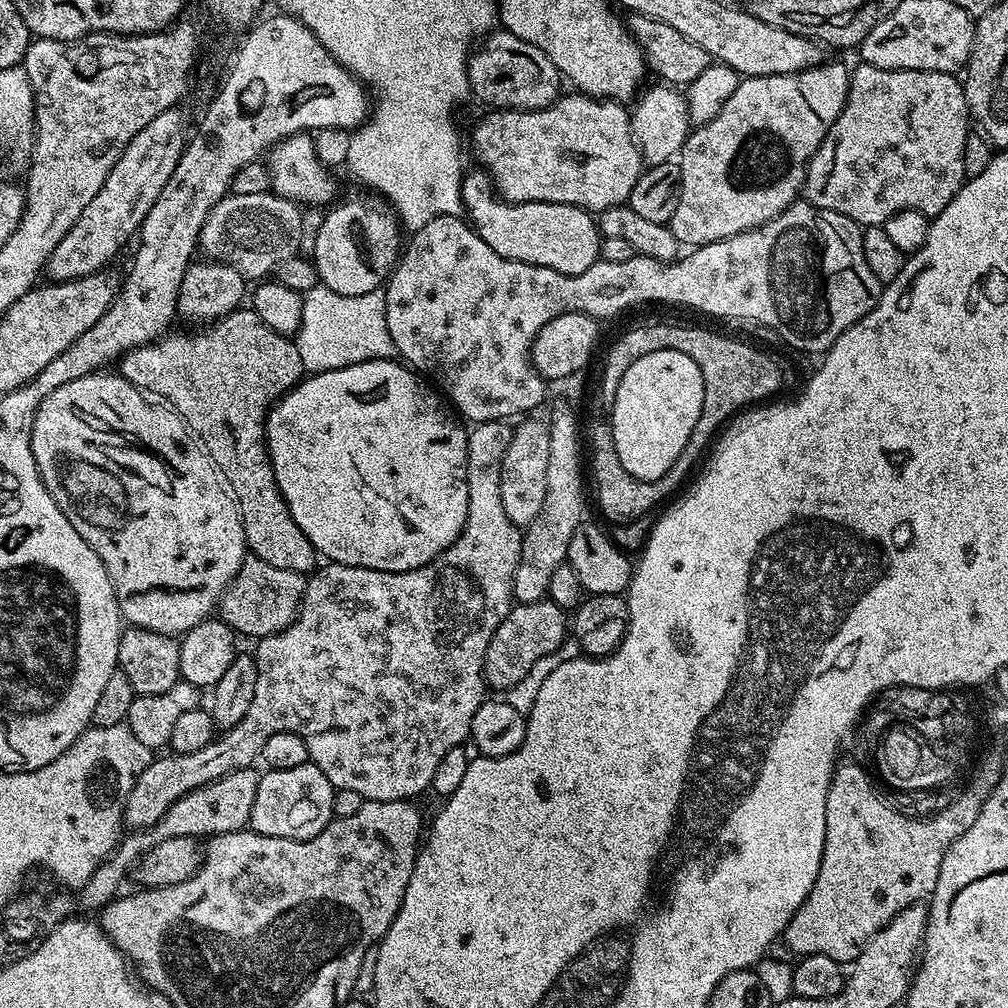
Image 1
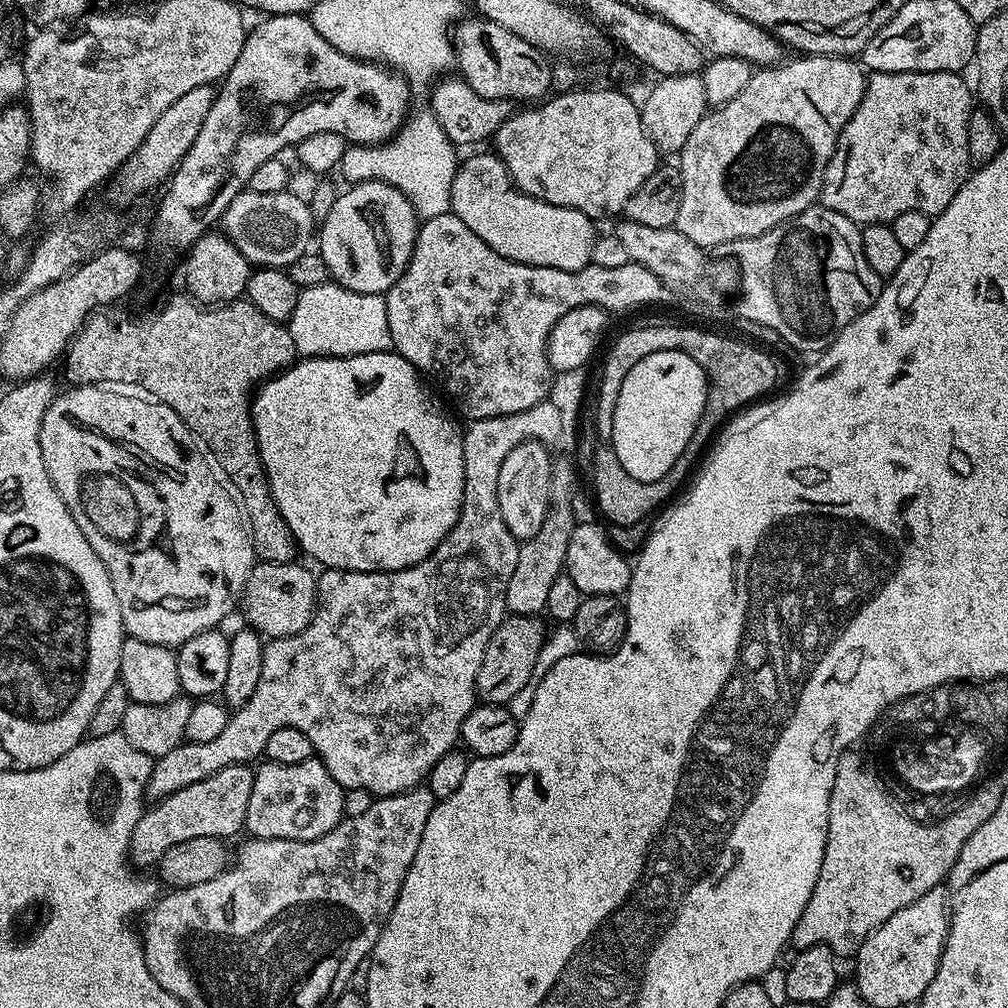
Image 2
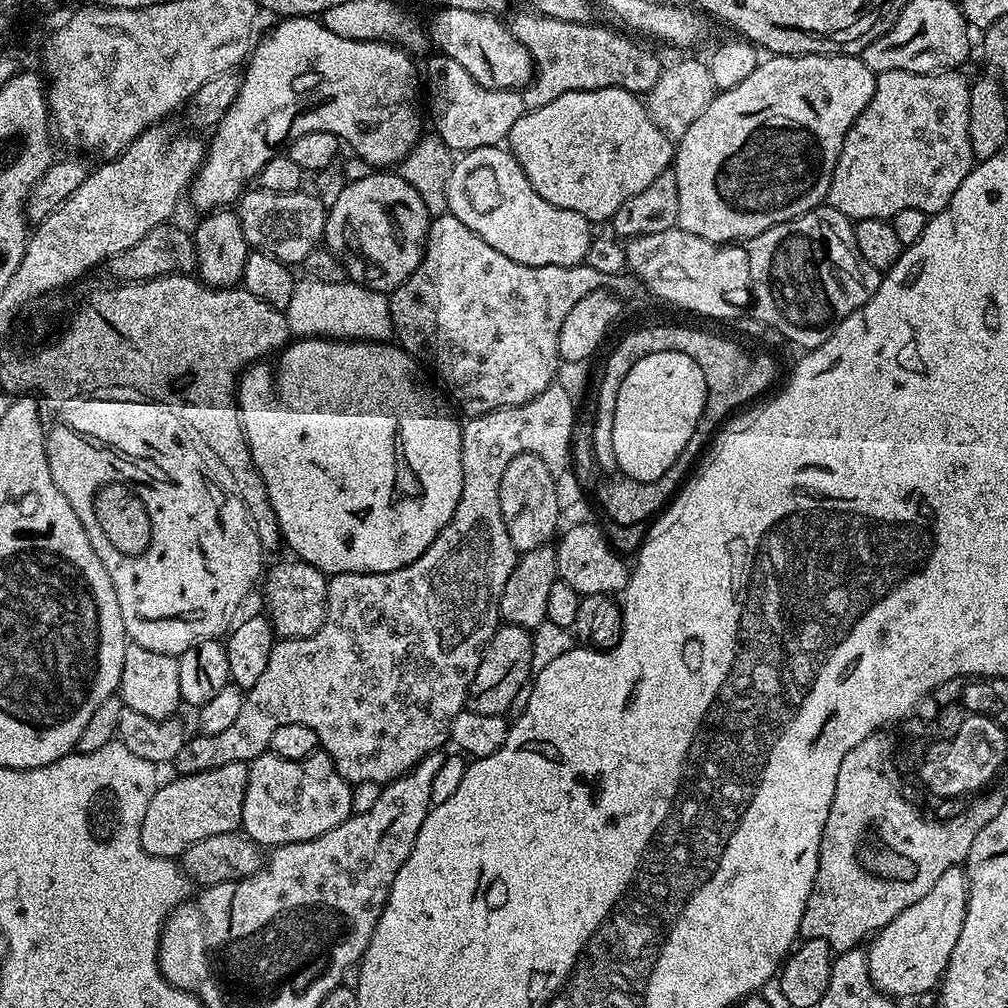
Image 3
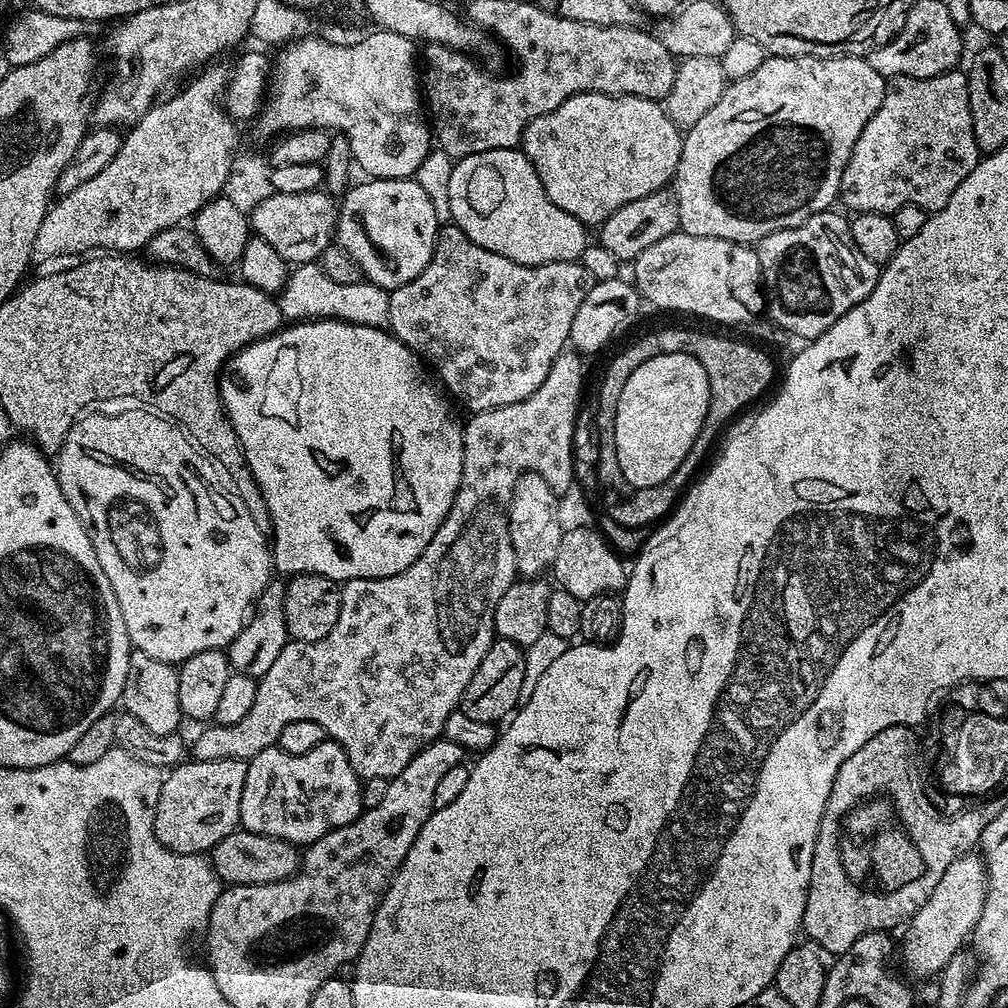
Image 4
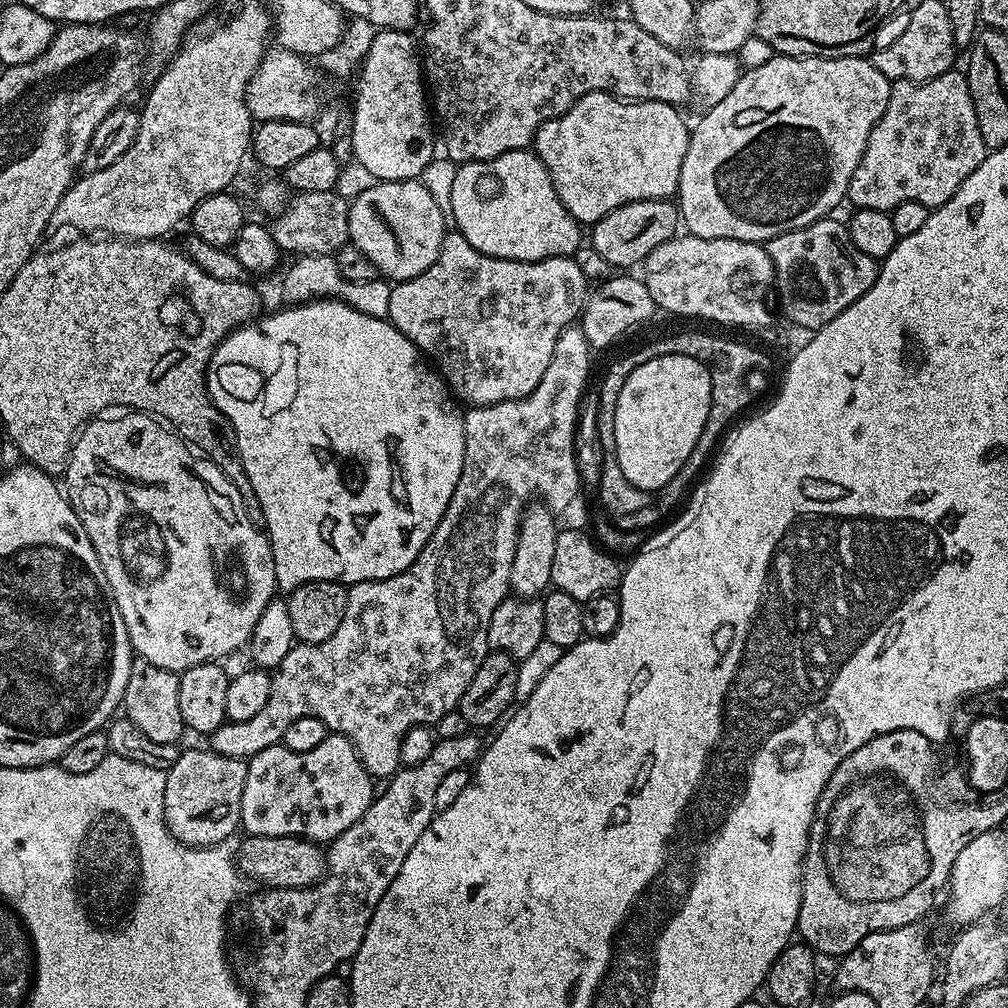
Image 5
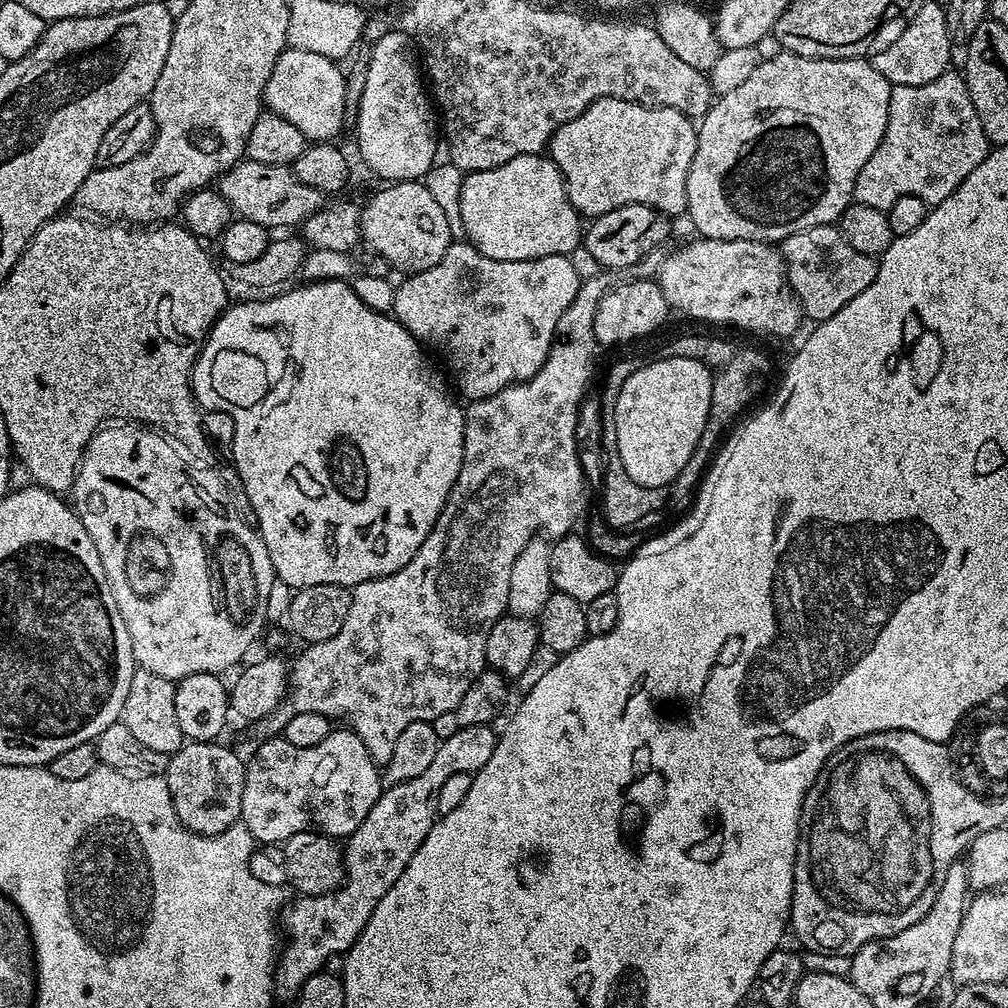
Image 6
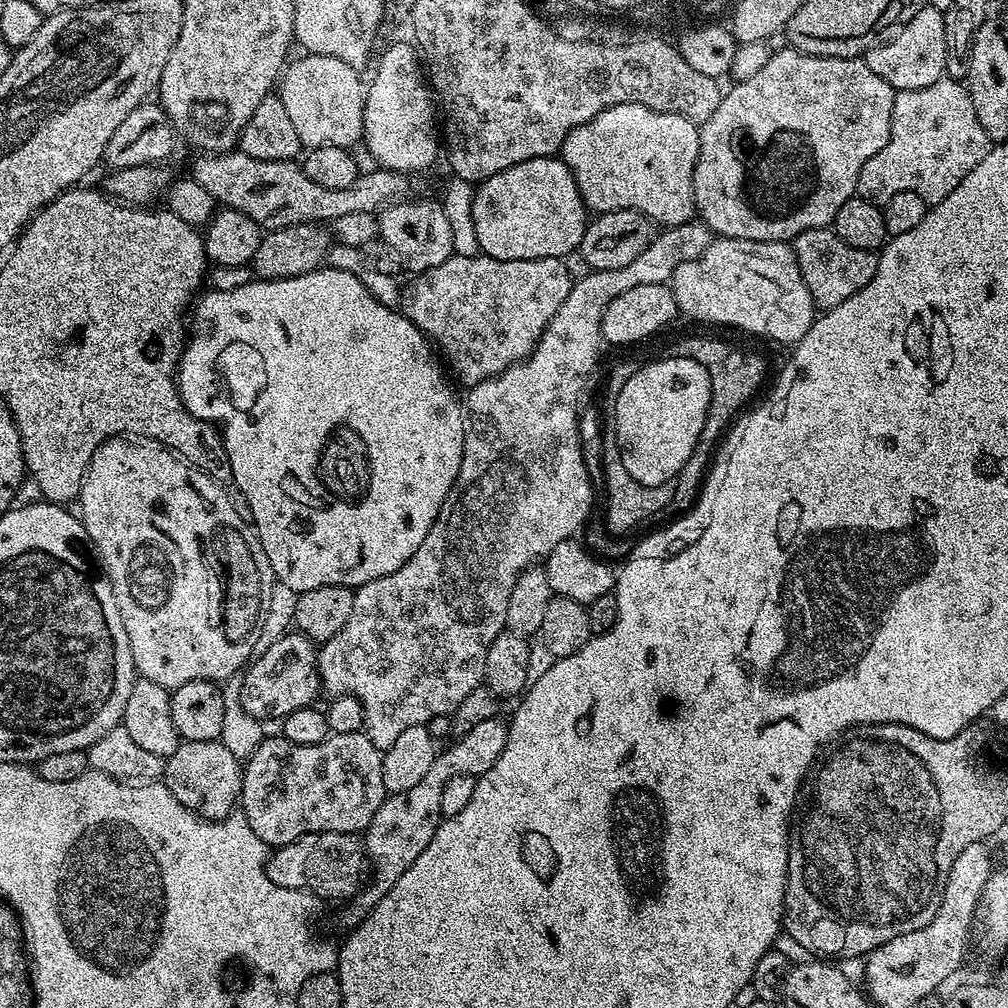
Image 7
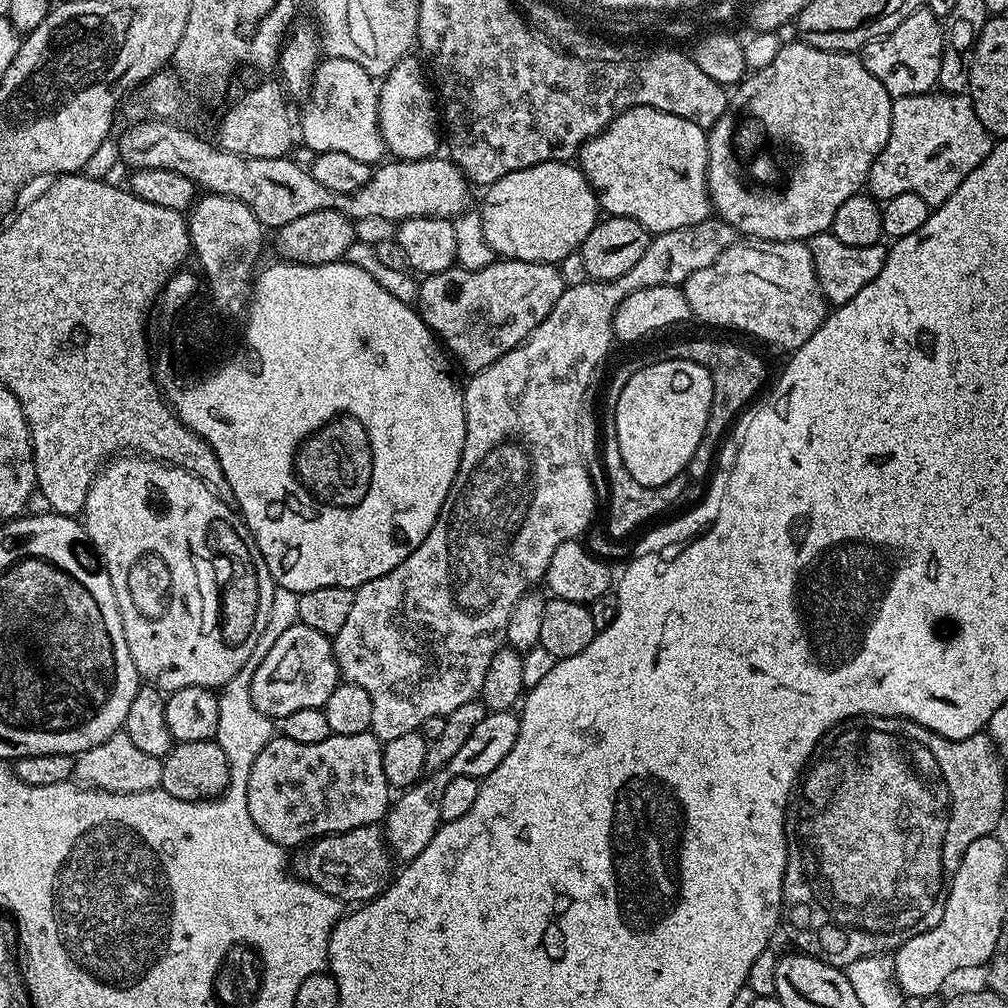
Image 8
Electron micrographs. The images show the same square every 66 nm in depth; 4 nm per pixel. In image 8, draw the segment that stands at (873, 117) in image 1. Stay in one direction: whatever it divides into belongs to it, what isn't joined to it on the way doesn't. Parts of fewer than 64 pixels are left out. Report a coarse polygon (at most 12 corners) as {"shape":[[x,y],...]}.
{"shape":[[967,94],[892,101],[866,188],[946,202],[994,138]]}

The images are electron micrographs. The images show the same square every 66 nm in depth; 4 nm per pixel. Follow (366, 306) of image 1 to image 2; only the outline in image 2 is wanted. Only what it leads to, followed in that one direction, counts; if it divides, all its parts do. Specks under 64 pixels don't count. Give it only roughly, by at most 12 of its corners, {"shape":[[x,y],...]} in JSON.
{"shape":[[301,288],[287,320],[297,353],[392,348],[384,296]]}

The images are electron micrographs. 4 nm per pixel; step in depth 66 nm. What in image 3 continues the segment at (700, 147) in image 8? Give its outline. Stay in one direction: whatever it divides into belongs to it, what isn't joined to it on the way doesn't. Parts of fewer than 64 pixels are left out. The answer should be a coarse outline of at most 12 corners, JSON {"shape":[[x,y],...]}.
{"shape":[[562,94],[506,148],[530,186],[611,221],[674,160],[645,101]]}

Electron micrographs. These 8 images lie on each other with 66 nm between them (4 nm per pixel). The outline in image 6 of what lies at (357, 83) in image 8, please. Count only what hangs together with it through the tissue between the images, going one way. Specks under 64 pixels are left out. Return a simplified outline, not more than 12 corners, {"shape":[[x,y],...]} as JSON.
{"shape":[[289,46],[263,103],[305,141],[343,129],[345,69]]}

